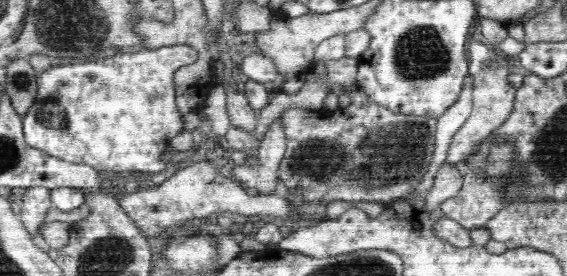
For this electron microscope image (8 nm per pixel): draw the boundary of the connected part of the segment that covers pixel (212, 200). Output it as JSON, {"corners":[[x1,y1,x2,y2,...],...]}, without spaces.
{"corners":[[212,157,212,163,207,161,198,161,197,164,189,166,189,168,179,169,179,172,173,176,169,176,169,180,133,194,123,194,119,192,119,204,127,213,127,216,141,228,141,232,145,236,157,241,157,236,161,236,161,232,169,233,169,228,173,228,172,233,179,228,181,222,200,218,205,221,205,216,215,212,239,212,245,216,258,214,267,216,277,216,279,218,295,217,293,206,289,205,287,198,289,197,286,187,279,183,276,190,269,194,249,195,242,187,237,185,237,181,230,176,225,178,220,168,217,168,217,161]]}

